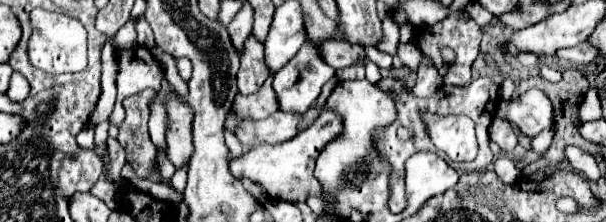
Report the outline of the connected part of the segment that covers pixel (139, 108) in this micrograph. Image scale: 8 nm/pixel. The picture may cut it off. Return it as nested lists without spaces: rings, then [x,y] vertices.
[[[145,89],[137,95],[131,95],[123,101],[127,111],[125,121],[119,127],[117,141],[127,151],[127,161],[141,179],[151,179],[163,185],[171,185],[165,181],[157,169],[153,169],[153,143],[149,141],[147,133],[147,117],[149,117],[149,101],[153,99],[155,91]]]

